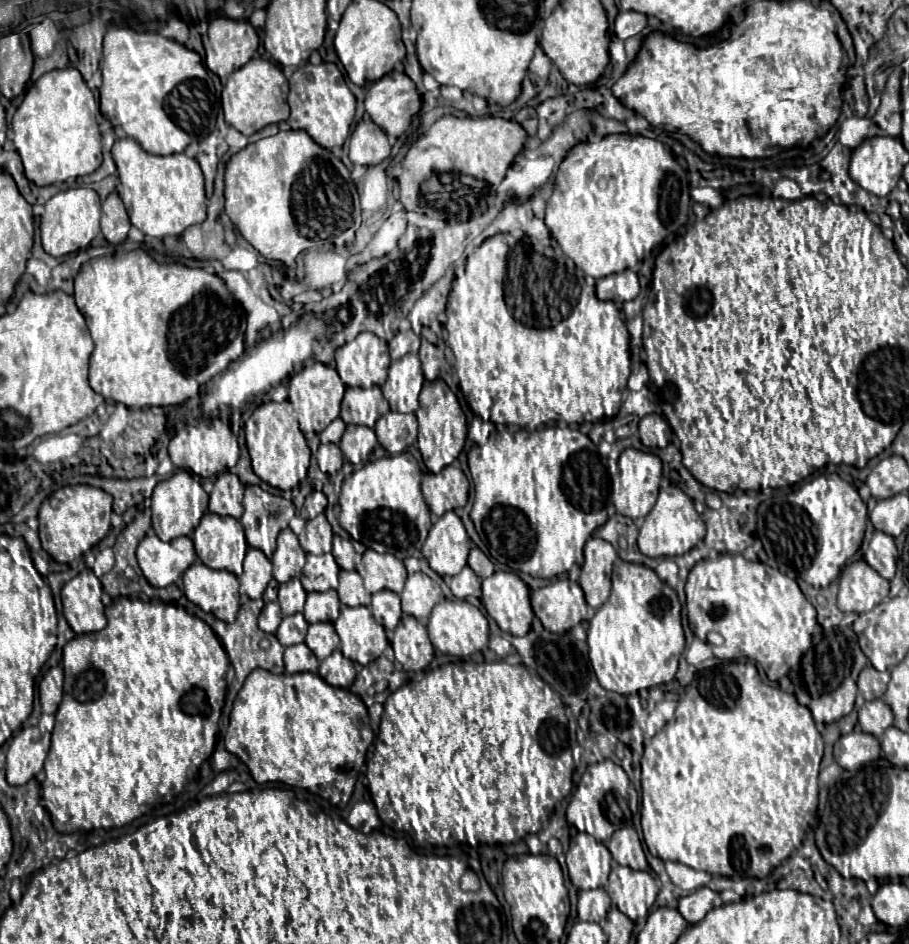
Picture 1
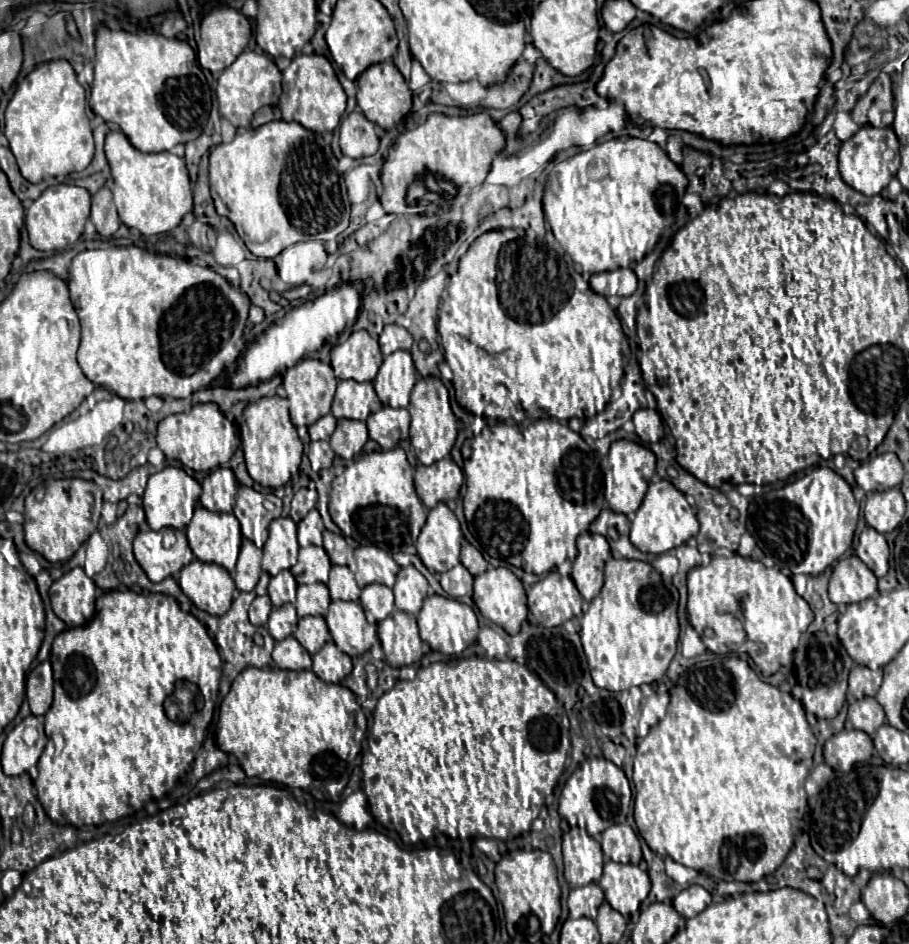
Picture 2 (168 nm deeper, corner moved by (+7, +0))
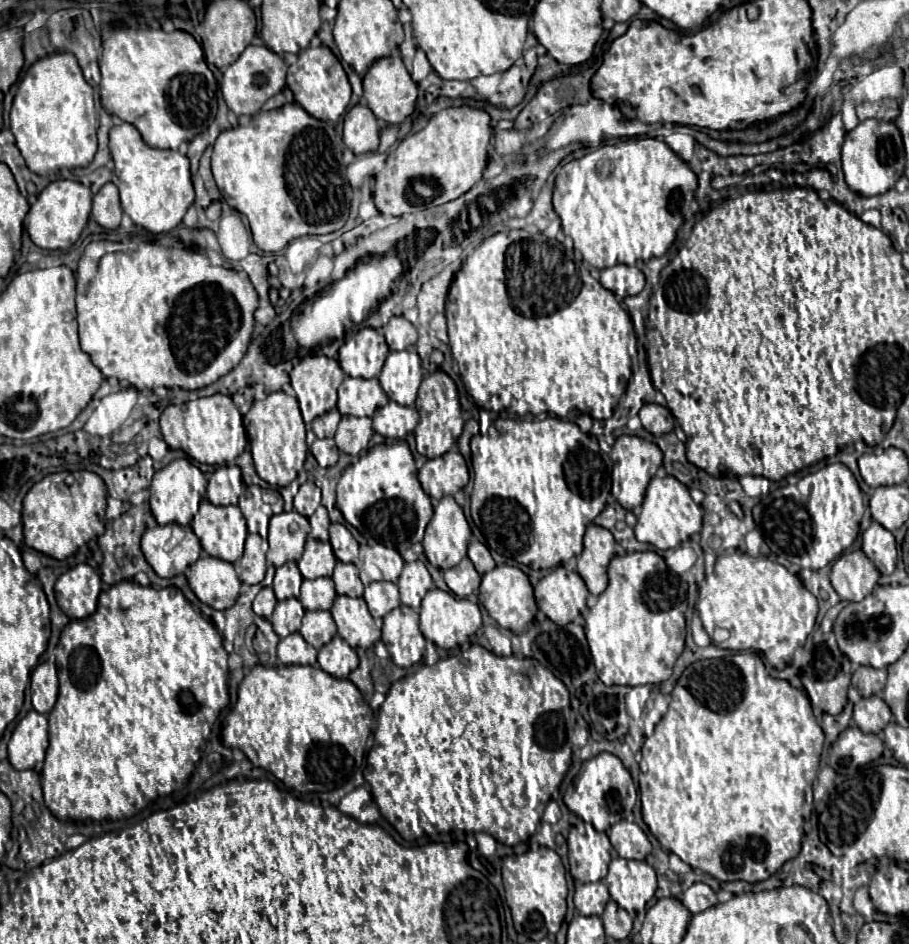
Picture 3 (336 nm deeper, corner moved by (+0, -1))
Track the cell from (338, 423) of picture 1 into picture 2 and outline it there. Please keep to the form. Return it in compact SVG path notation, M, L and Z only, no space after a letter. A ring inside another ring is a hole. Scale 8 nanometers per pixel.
M326 414L308 428L308 434L312 440L330 440L334 430L336 430L336 418L332 414Z

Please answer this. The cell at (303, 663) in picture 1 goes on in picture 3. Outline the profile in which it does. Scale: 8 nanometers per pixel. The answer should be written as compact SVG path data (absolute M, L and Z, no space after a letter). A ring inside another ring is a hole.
M291 633L289 637L279 641L277 657L285 665L311 665L311 667L317 667L317 649L311 647L299 633Z

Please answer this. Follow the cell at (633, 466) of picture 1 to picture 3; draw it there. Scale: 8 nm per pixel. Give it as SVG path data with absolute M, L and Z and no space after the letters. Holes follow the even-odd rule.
M621 435L621 437L617 437L615 445L612 446L610 458L613 463L611 468L612 495L625 509L633 509L633 507L641 505L643 497L645 497L645 489L663 461L661 449L655 443L645 441L641 437Z

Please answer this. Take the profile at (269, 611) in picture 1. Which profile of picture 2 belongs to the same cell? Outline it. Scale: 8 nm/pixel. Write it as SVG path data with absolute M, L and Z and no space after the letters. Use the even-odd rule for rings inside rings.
M256 596L256 600L250 606L250 622L254 626L266 626L270 612L272 612L270 598L268 596Z

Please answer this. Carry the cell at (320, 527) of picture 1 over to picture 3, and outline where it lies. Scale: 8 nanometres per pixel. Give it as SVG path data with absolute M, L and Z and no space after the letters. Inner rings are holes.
M323 505L309 517L309 523L311 523L309 537L321 539L321 541L329 541L329 525L331 525L331 521L329 521L327 509Z

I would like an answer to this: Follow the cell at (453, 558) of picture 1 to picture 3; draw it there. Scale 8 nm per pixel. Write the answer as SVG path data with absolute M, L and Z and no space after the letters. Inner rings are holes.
M443 497L435 505L435 515L427 525L423 547L431 565L445 571L455 567L467 555L469 523L453 497Z

